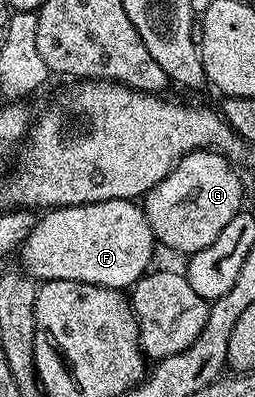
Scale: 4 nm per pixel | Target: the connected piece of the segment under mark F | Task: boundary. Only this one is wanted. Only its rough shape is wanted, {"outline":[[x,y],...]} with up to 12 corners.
{"outline":[[137,200],[43,212],[20,246],[39,282],[129,290],[156,242]]}

